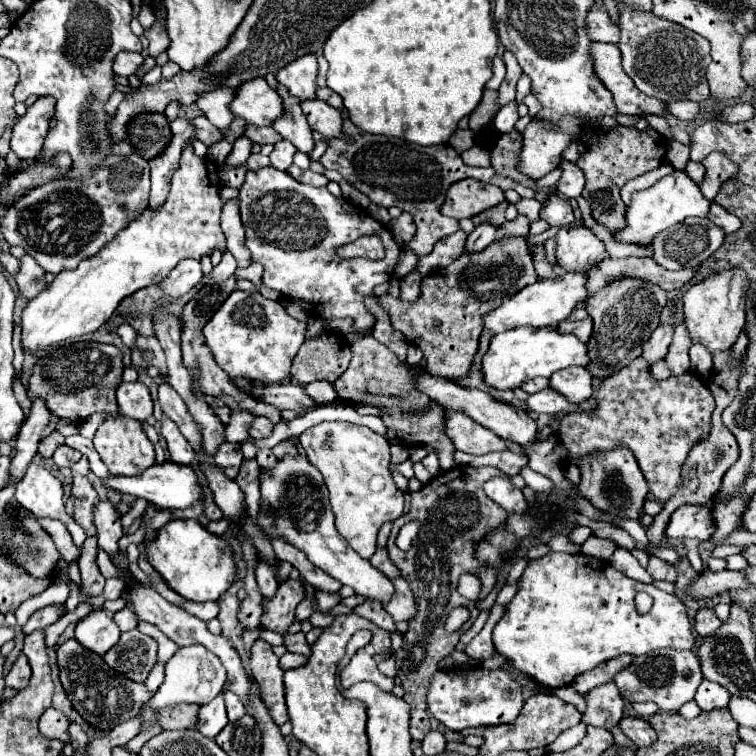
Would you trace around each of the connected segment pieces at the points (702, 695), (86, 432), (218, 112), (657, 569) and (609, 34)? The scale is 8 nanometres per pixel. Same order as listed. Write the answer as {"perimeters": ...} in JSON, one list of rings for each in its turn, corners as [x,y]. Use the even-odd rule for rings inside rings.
{"perimeters":[[[[702,681],[694,701],[698,703],[698,707],[702,711],[712,711],[712,709],[726,709],[728,701],[730,701],[730,693],[726,691],[726,687],[720,687],[718,683],[712,681]]],[[[96,413],[96,415],[88,417],[88,419],[82,423],[82,431],[80,431],[80,433],[82,433],[84,437],[92,439],[94,433],[96,433],[96,429],[100,427],[100,423],[104,423],[106,417],[110,417],[110,413]]],[[[218,87],[214,91],[208,91],[208,93],[200,93],[196,99],[196,105],[204,111],[206,119],[214,125],[214,127],[220,127],[222,131],[222,139],[228,137],[228,127],[232,125],[234,121],[234,113],[230,111],[230,103],[236,95],[236,89],[238,87]]],[[[650,557],[650,563],[646,567],[646,571],[654,577],[654,579],[664,579],[664,581],[676,581],[678,577],[678,571],[676,571],[676,565],[670,565],[658,557]]],[[[592,9],[586,19],[588,35],[592,41],[604,41],[604,43],[618,43],[620,41],[620,29],[612,23],[606,9]]]]}

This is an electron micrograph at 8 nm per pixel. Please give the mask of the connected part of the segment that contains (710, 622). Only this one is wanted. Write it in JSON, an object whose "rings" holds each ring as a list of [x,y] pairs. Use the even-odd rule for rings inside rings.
{"rings":[[[700,609],[696,615],[694,629],[700,637],[708,637],[708,635],[714,635],[720,625],[722,625],[722,621],[716,617],[716,613],[712,609]]]}

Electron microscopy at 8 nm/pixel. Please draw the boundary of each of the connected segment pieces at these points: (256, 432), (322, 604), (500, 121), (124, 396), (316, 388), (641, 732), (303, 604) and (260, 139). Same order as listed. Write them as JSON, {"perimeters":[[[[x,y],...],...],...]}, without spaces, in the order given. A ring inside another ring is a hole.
{"perimeters":[[[[256,417],[256,421],[252,423],[250,437],[254,437],[254,439],[266,439],[266,437],[272,435],[272,429],[274,429],[274,423],[268,417]]],[[[316,591],[316,603],[320,613],[328,613],[334,605],[340,603],[340,595],[338,593],[324,593],[324,591]]],[[[516,101],[514,103],[508,103],[506,107],[502,107],[494,119],[494,127],[500,131],[500,133],[508,133],[514,129],[518,121],[518,111],[516,111]]],[[[142,381],[120,383],[116,397],[118,397],[118,407],[122,415],[138,421],[146,421],[152,415],[150,389]]],[[[312,381],[304,389],[308,389],[308,395],[312,395],[312,399],[316,399],[316,403],[322,403],[322,405],[328,401],[334,401],[338,397],[334,383],[330,383],[330,381]]],[[[624,717],[620,721],[620,727],[634,741],[636,747],[648,747],[650,743],[656,741],[656,731],[642,717]]],[[[304,597],[302,601],[300,601],[300,605],[298,605],[298,611],[296,611],[296,619],[300,619],[300,621],[304,621],[304,619],[308,619],[310,615],[312,615],[312,609],[314,607],[314,597]]],[[[246,125],[244,129],[244,137],[248,137],[254,145],[266,145],[266,143],[278,143],[282,137],[276,129],[272,127],[256,127],[256,125]]]]}

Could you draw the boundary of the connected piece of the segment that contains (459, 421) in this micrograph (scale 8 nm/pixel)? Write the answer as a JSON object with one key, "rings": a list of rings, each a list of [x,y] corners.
{"rings":[[[448,411],[446,435],[454,443],[454,447],[464,453],[484,455],[484,453],[492,453],[492,451],[506,451],[504,439],[500,439],[496,433],[484,429],[480,423],[470,419],[466,413]]]}

